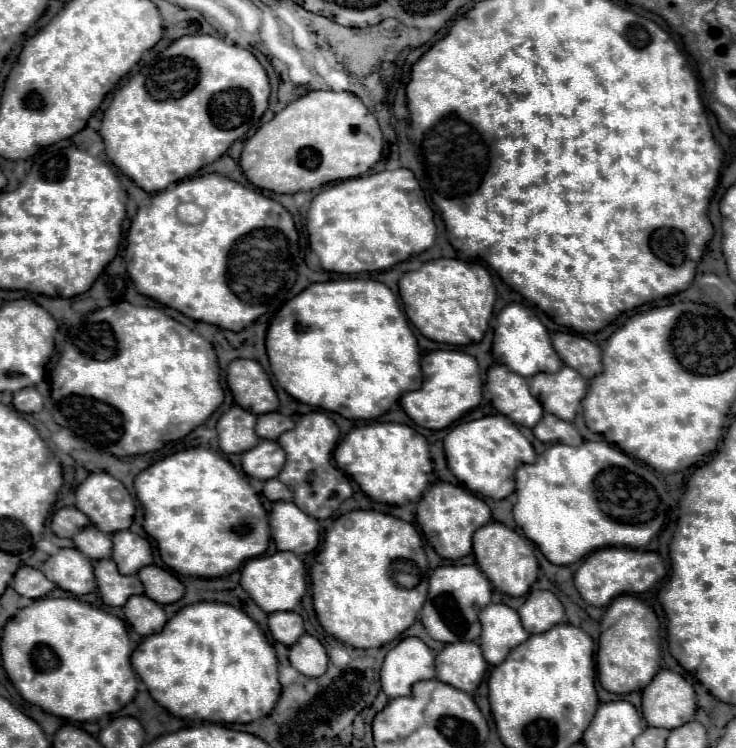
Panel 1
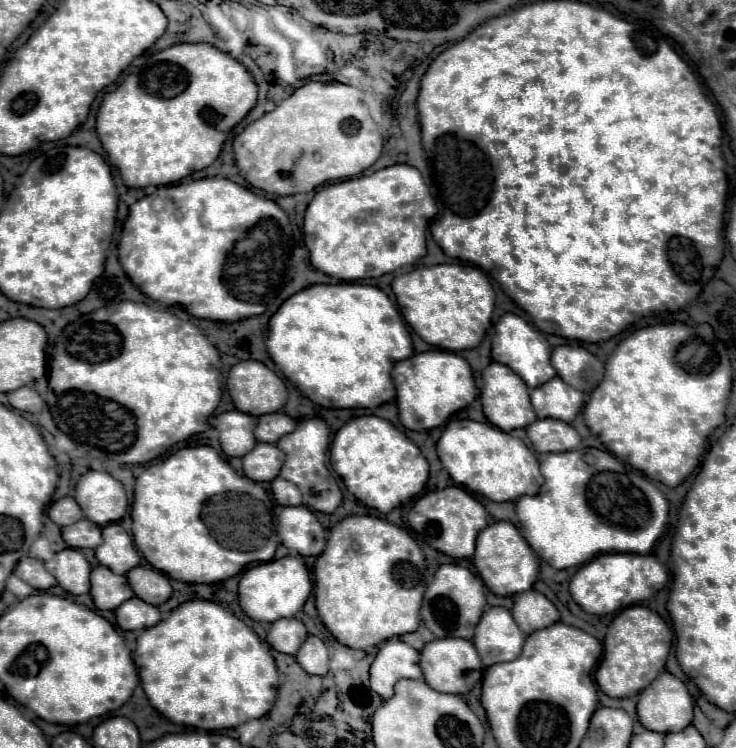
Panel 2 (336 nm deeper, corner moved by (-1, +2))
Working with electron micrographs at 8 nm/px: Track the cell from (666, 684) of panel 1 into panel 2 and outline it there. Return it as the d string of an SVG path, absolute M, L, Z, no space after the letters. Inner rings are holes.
M663 672L639 694L637 716L647 730L679 732L691 724L693 698L679 678Z

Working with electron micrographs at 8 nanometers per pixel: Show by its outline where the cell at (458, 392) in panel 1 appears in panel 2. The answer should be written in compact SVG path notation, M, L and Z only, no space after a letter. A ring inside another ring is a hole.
M429 350L413 354L411 358L401 360L393 366L391 378L397 390L399 420L409 430L437 428L445 424L451 414L469 406L477 396L469 362L447 350Z

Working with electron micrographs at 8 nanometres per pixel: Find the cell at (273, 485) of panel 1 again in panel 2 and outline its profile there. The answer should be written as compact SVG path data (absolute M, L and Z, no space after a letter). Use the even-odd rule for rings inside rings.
M275 478L271 482L271 490L273 490L273 496L275 500L281 504L281 506L301 506L301 492L299 488L295 488L295 484L291 484L289 480L283 480L283 478Z

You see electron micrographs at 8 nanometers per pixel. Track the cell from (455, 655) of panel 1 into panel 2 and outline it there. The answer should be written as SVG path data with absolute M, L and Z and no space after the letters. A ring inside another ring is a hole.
M431 640L421 650L419 666L423 670L425 682L437 692L467 694L483 678L483 664L471 640Z

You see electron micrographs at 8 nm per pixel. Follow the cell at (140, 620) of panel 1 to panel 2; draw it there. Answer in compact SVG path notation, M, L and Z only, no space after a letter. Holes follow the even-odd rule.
M133 596L115 610L115 620L121 630L145 630L155 626L161 620L161 614L155 606Z

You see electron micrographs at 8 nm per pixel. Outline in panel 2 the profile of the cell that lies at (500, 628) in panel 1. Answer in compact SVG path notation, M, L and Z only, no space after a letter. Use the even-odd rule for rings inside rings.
M501 606L487 608L483 620L475 626L473 644L483 660L483 666L515 660L523 648L525 636L519 632L511 612Z

